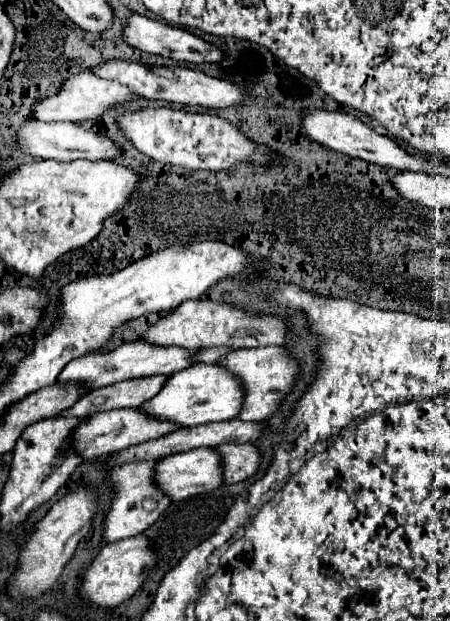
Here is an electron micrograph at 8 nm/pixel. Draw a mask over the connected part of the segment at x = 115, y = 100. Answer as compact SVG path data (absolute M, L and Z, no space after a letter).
M82 72L82 74L72 74L70 78L62 80L60 90L56 94L36 100L30 106L30 112L34 120L42 120L42 122L84 122L84 120L98 118L104 110L112 106L128 102L132 96L134 92L126 86L120 86L118 82L100 80L100 78L94 78L90 72Z

